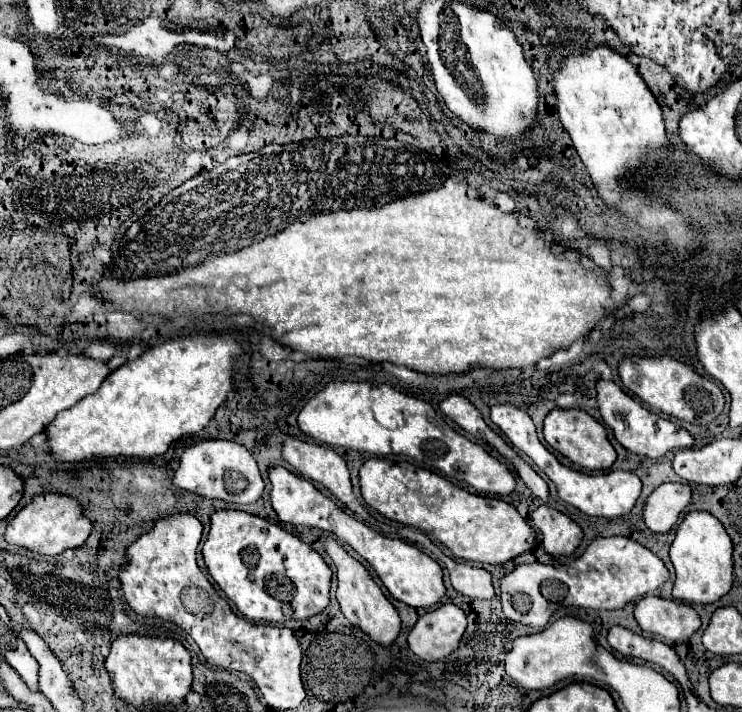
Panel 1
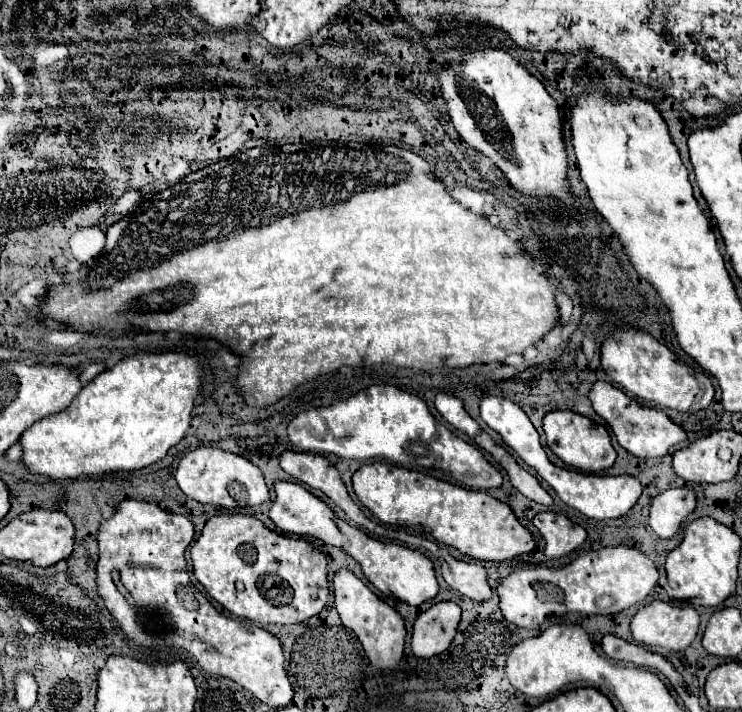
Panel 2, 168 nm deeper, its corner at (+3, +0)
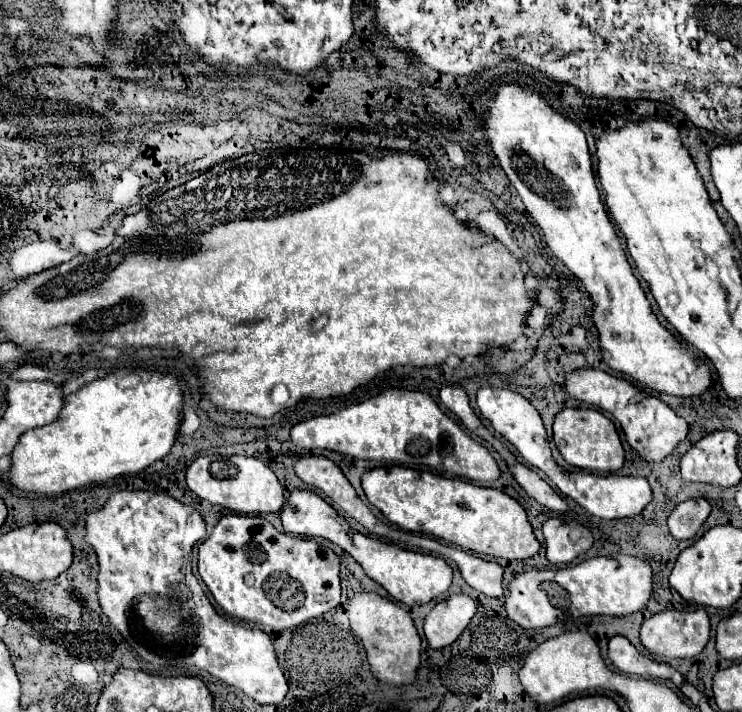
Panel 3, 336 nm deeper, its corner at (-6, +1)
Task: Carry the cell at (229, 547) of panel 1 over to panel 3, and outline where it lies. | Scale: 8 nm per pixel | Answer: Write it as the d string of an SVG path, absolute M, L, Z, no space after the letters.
M227 514L223 516L211 536L199 546L199 576L211 590L215 602L231 616L267 624L273 630L295 628L311 618L317 618L335 606L339 606L341 582L339 582L339 556L313 540L303 540L285 532L277 532L263 516Z

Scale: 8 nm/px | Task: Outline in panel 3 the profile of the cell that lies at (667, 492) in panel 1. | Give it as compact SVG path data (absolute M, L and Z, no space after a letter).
M689 498L681 504L675 506L675 510L671 512L667 524L669 524L669 532L677 538L677 540L689 540L697 534L697 530L701 528L701 524L705 522L705 518L709 516L711 506L705 498Z

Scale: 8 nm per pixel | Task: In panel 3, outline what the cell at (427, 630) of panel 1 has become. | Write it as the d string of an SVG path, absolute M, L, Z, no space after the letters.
M453 594L441 600L425 618L425 638L431 648L451 646L461 632L469 626L473 614L477 612L477 602L467 594Z

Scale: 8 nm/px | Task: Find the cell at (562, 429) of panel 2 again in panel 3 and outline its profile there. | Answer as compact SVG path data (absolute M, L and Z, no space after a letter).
M565 408L565 410L561 410L555 416L553 440L555 440L555 446L561 452L561 456L571 466L577 466L577 468L583 466L585 470L591 470L591 472L617 472L623 466L623 460L625 460L625 450L621 446L621 440L619 440L615 424L605 414L601 414L597 410L591 410L591 408Z

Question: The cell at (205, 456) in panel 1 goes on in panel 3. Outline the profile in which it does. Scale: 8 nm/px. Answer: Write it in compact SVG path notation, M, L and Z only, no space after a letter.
M199 456L187 468L187 486L199 498L243 514L277 512L283 508L285 502L283 488L273 470L259 458L249 456Z

